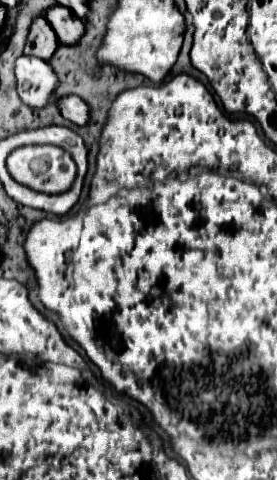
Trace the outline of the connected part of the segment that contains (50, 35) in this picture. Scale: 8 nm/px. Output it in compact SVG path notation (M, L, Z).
M38 16L32 22L30 34L28 34L28 48L30 48L30 52L34 56L42 58L42 60L50 60L56 54L58 44L60 42L56 40L56 34L52 32L52 26L48 24L48 20Z

